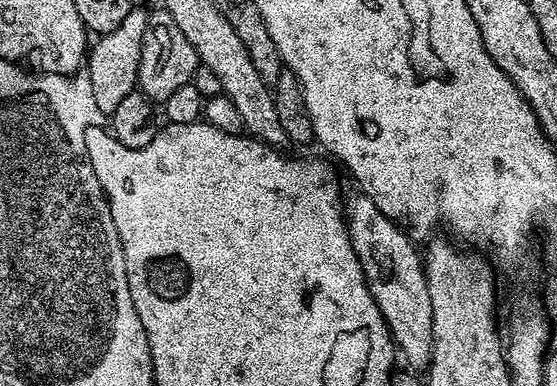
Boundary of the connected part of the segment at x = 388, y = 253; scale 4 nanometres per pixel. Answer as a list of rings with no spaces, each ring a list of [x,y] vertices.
[[[353,191],[353,196],[343,201],[344,218],[348,222],[348,237],[354,246],[354,254],[360,259],[368,289],[378,306],[382,318],[392,332],[393,341],[409,369],[424,370],[432,360],[432,335],[434,334],[434,306],[430,306],[430,290],[424,273],[421,249],[416,249],[413,237],[397,221],[391,220],[362,191]]]

